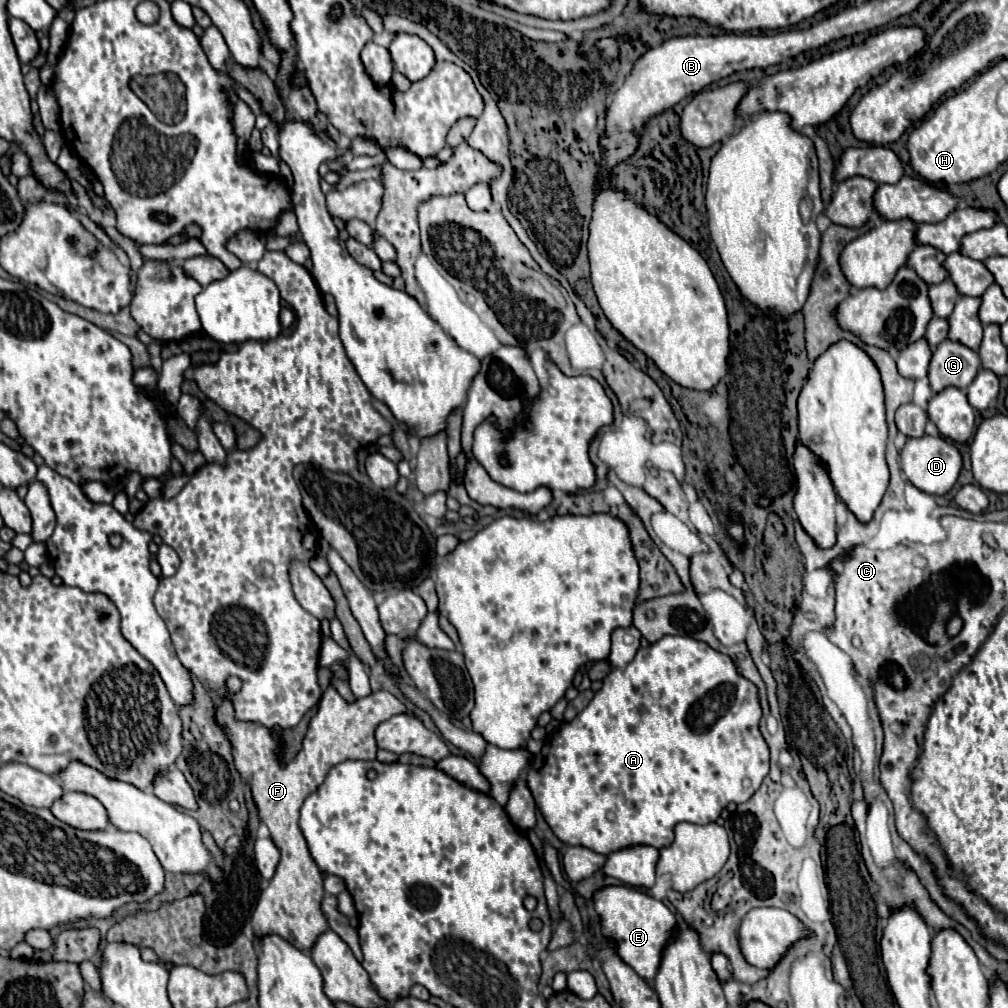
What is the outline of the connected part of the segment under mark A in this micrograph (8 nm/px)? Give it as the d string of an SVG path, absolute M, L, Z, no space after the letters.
M664 636L650 646L640 648L634 660L626 668L614 668L604 678L604 686L594 694L592 702L582 712L578 712L572 722L562 724L560 730L554 736L550 736L550 740L544 744L540 752L538 762L532 760L526 772L528 774L526 780L544 820L548 822L552 832L570 846L586 846L604 856L628 844L648 844L654 848L666 848L674 840L674 826L678 822L692 822L692 824L716 822L720 812L730 802L742 804L760 788L770 768L768 744L760 734L760 718L762 718L762 708L758 702L758 688L742 674L738 674L730 656L712 650L706 642L694 640L690 636Z

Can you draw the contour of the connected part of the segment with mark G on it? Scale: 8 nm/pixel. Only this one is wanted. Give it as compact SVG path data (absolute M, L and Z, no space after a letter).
M944 340L938 344L930 360L928 370L930 388L932 392L940 392L948 386L966 390L974 380L978 368L980 368L980 356L974 350L966 348L960 342Z

